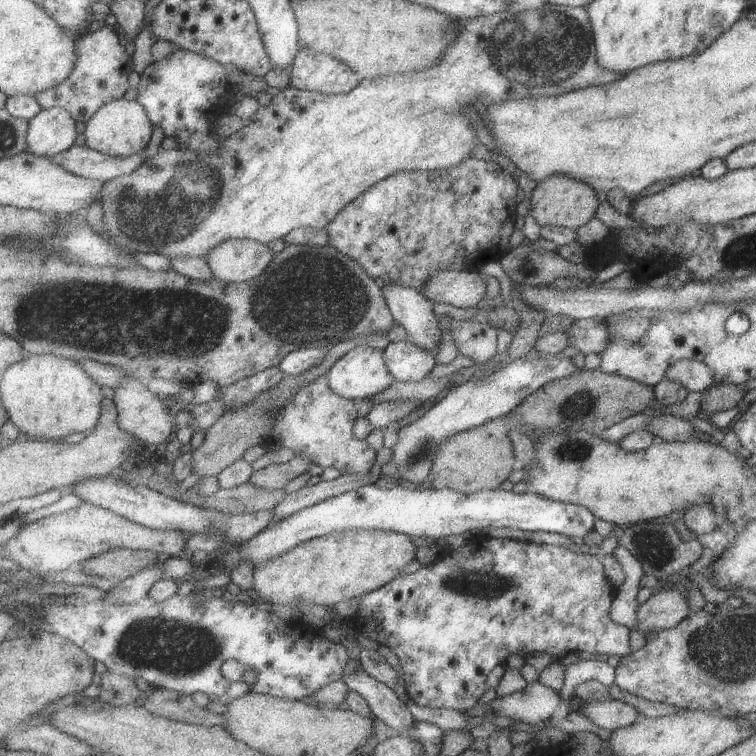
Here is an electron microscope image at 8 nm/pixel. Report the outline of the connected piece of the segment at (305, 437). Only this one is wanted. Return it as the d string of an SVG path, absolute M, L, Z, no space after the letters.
M327 375L319 376L313 382L307 382L295 396L291 396L291 400L285 402L283 408L277 408L277 414L273 416L275 424L271 424L273 428L269 432L268 440L279 442L282 447L290 448L296 456L309 458L312 463L316 461L316 458L319 458L319 462L324 467L335 467L339 474L363 474L365 476L375 466L377 454L365 440L358 440L353 434L355 421L359 418L359 414L357 414L358 402L343 398L331 388L328 382Z

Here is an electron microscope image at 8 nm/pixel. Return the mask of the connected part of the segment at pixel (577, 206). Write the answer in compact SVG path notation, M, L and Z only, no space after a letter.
M551 176L551 180L539 180L532 191L530 216L534 217L539 226L561 226L568 229L577 229L583 226L587 220L593 218L597 208L595 190L583 182L577 182L575 178L567 176Z

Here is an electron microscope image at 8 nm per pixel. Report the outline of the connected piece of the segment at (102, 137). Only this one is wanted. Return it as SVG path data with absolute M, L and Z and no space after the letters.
M127 98L113 100L104 104L103 108L85 124L85 144L92 149L114 157L128 157L139 154L143 148L151 144L151 134L155 132L155 125L150 119L146 108L138 100Z

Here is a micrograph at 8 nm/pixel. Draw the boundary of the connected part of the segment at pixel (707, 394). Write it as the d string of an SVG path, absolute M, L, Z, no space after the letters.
M718 384L709 387L701 396L703 400L699 409L704 413L701 417L734 408L745 396L746 391L745 384Z

